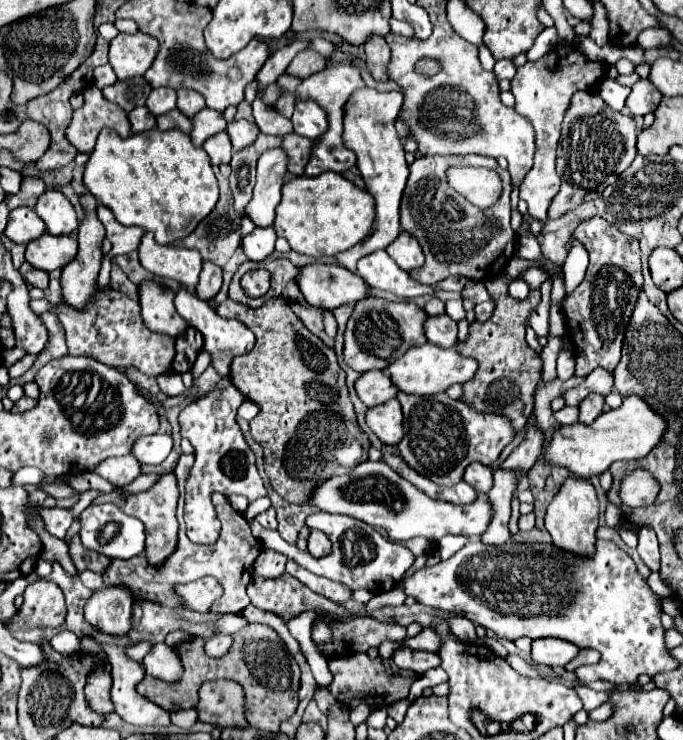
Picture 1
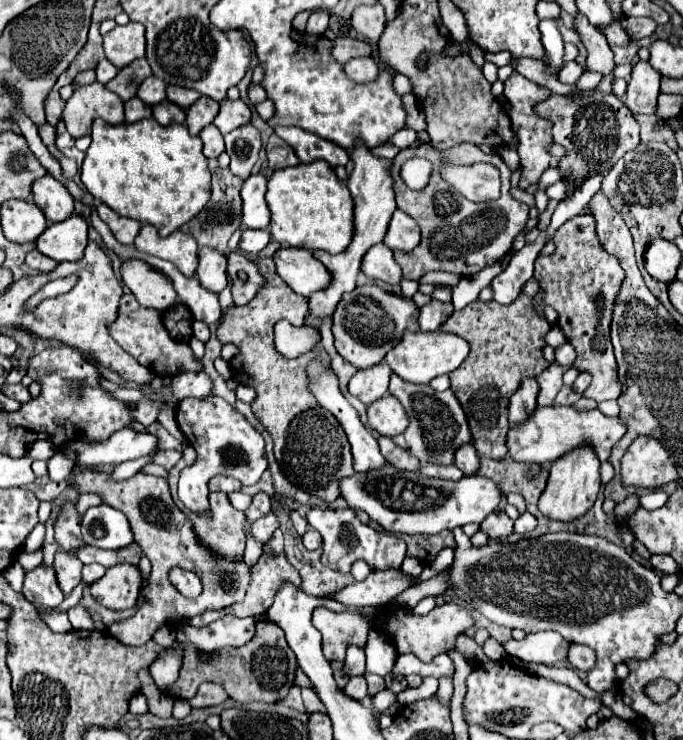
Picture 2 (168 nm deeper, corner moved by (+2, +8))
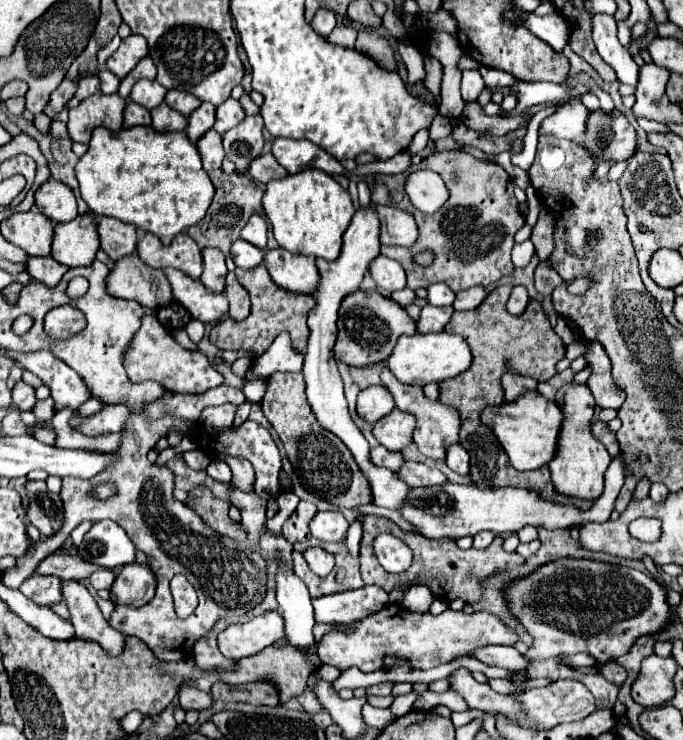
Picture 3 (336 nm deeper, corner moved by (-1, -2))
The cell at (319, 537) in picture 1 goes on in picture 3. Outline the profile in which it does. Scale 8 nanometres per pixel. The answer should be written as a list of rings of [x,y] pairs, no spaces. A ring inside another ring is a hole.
[[[308,548],[304,550],[304,558],[310,566],[310,570],[318,576],[328,576],[330,570],[334,568],[334,556],[324,552],[322,548]]]

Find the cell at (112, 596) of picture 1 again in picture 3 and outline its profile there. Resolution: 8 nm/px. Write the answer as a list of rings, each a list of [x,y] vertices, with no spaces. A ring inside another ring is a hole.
[[[132,562],[122,568],[114,586],[110,588],[110,600],[114,604],[142,606],[146,604],[156,590],[156,574],[148,564]]]

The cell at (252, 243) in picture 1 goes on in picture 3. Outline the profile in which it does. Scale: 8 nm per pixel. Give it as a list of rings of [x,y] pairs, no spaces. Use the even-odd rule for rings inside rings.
[[[236,240],[230,248],[230,258],[238,268],[256,268],[256,264],[262,262],[264,252],[246,240]]]

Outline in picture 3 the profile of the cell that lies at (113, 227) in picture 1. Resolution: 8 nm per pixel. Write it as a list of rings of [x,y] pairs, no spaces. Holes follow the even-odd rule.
[[[100,218],[98,222],[98,234],[100,234],[100,244],[102,250],[112,258],[118,260],[122,256],[128,256],[136,250],[136,226],[124,224],[116,218]]]

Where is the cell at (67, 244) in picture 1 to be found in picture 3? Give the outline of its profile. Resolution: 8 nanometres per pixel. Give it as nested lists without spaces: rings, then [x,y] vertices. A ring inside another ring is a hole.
[[[92,212],[78,214],[74,220],[56,226],[52,242],[52,258],[70,268],[88,266],[100,248],[96,216]]]

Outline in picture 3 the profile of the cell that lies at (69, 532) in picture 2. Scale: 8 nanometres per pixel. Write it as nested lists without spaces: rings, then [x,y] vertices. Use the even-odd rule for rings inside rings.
[[[28,480],[24,488],[28,496],[28,506],[26,506],[28,520],[40,530],[42,536],[50,536],[56,530],[60,530],[64,522],[64,510],[62,510],[60,496],[50,492],[46,488],[46,482],[40,482],[40,480],[36,482]]]

